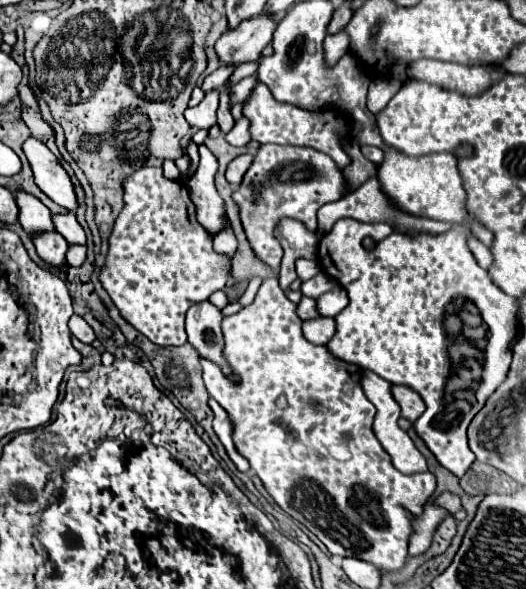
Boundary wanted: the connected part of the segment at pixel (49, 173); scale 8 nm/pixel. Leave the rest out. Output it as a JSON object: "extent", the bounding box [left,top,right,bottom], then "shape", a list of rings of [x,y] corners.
{"extent":[22,137,76,211],"shape":[[[28,137],[22,145],[22,151],[34,173],[34,183],[60,207],[74,211],[76,197],[68,173],[56,161],[56,157],[46,149],[46,145],[34,137]]]}

